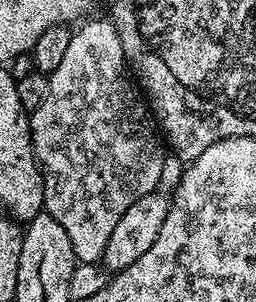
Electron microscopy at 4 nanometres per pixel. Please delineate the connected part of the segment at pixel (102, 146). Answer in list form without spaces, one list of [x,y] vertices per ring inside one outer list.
[[[109,20],[86,22],[82,23],[84,26],[80,30],[76,29],[72,33],[65,57],[62,58],[58,68],[49,75],[49,96],[45,96],[45,100],[41,100],[41,104],[36,110],[30,111],[29,117],[35,158],[39,161],[40,170],[43,171],[43,210],[53,216],[57,220],[57,224],[61,224],[61,228],[65,228],[69,240],[73,240],[73,252],[79,262],[99,262],[105,252],[105,244],[109,244],[109,236],[113,232],[113,228],[117,228],[117,220],[121,220],[121,216],[125,216],[125,212],[129,212],[131,205],[137,200],[141,200],[141,196],[154,194],[159,190],[162,164],[165,163],[167,154],[164,139],[149,113],[148,103],[145,101],[144,95],[137,89],[136,83],[129,73],[127,60],[123,57],[121,40],[117,36],[117,28]]]

